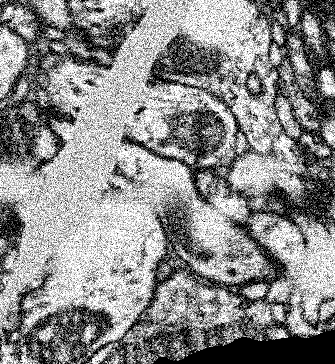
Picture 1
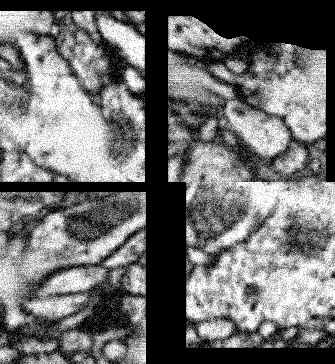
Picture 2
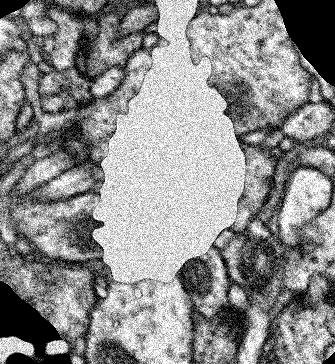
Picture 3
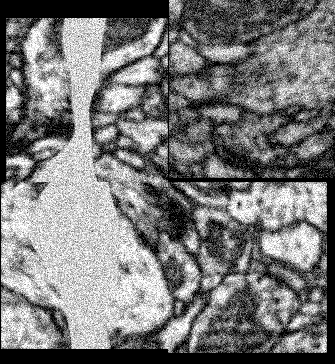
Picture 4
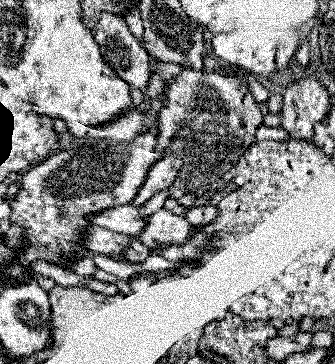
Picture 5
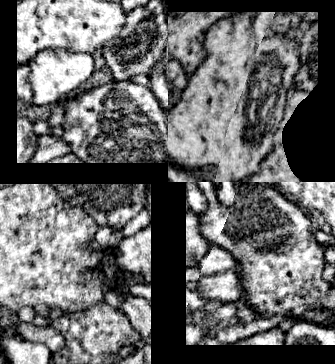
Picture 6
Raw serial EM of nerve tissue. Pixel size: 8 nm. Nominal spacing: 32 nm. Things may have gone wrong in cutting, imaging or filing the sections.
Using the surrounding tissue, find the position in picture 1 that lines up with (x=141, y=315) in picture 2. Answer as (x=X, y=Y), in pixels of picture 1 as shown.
(x=288, y=165)

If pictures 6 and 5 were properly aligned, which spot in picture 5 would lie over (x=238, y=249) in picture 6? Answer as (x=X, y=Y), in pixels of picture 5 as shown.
(x=97, y=207)

